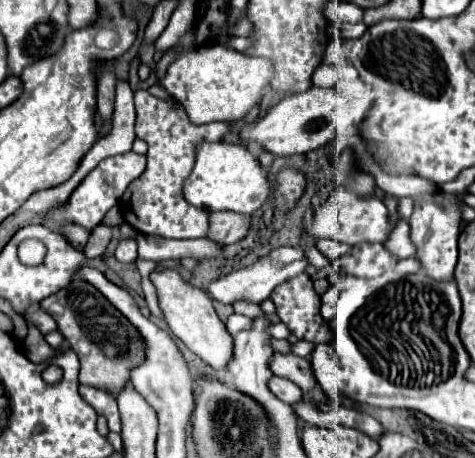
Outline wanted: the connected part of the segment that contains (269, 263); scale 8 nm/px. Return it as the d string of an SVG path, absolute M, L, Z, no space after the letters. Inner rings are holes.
M283 246L283 248L273 250L269 256L261 258L257 264L252 264L247 268L231 272L229 276L223 276L223 278L211 282L209 294L215 300L223 302L223 304L231 304L231 302L241 300L261 304L265 298L269 298L269 294L271 294L271 290L275 286L279 286L281 282L285 282L285 280L289 280L293 276L303 274L307 270L307 266L309 266L309 262L307 262L307 256L305 256L305 250L303 248L299 248L299 246L297 248Z

